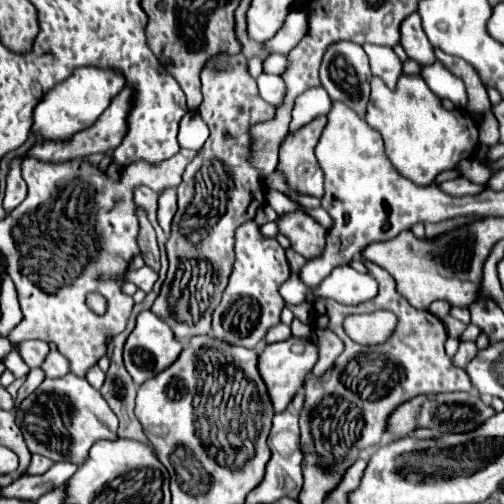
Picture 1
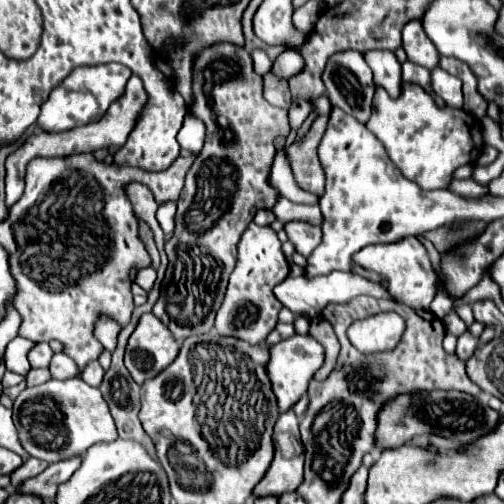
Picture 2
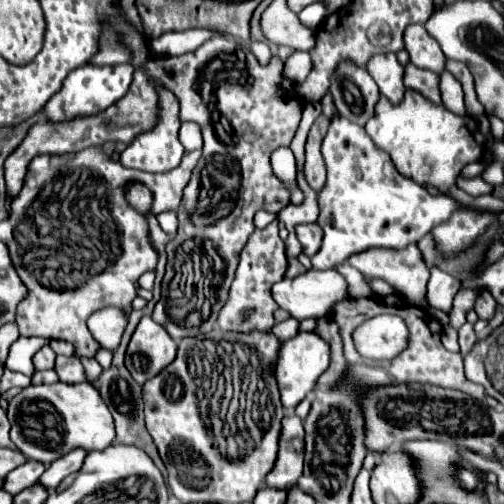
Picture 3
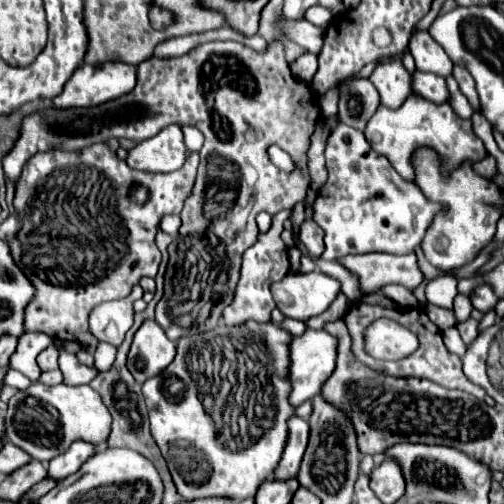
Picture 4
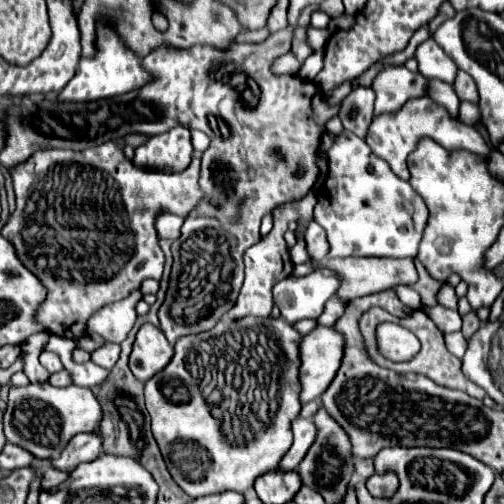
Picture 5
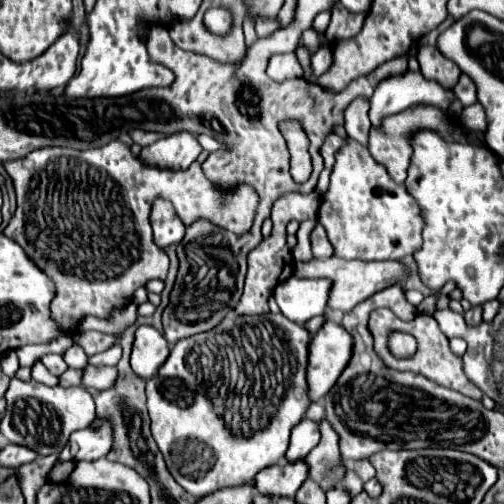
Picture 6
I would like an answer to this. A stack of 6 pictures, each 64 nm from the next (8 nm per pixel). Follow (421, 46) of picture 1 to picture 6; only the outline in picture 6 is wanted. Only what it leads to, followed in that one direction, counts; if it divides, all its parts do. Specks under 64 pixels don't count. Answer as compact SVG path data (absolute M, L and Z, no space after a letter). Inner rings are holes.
M422 46L416 54L418 62L420 62L420 72L424 74L424 78L428 80L436 80L448 88L454 88L458 78L460 78L460 68L456 68L456 64L452 64L450 60L444 60L444 56L440 56L440 52L436 52L436 46Z

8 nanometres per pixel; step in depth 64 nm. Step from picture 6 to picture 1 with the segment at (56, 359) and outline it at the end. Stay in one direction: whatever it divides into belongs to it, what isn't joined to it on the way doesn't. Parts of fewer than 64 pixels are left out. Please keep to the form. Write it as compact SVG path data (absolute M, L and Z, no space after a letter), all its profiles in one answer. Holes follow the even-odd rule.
M28 340L28 342L22 342L20 344L20 354L22 354L22 360L30 366L30 368L36 368L40 366L46 356L48 356L48 344L46 342L40 342L40 340Z

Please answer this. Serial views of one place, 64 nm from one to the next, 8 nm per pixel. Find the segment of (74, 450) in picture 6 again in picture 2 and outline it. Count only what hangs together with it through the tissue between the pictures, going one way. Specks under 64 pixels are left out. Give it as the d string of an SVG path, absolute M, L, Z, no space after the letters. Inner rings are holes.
M72 456L68 460L54 462L40 476L28 480L28 484L24 484L24 488L20 488L20 492L38 494L40 498L52 498L56 494L56 488L80 468L80 462L82 462L80 456Z

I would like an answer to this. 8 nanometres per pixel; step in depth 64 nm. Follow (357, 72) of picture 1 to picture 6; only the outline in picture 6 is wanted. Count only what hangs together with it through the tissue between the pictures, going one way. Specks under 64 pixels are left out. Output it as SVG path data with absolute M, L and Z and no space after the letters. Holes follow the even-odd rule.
M358 100L356 104L348 106L344 128L352 140L360 142L362 146L368 146L368 132L370 132L368 100Z

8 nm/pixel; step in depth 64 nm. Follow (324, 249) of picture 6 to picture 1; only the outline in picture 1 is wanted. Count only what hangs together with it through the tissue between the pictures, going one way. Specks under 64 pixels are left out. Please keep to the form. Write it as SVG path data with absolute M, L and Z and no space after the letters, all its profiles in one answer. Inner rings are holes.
M294 212L278 220L280 234L290 240L290 248L304 258L320 256L320 248L324 248L324 236L328 234L316 220L312 220L304 212Z

